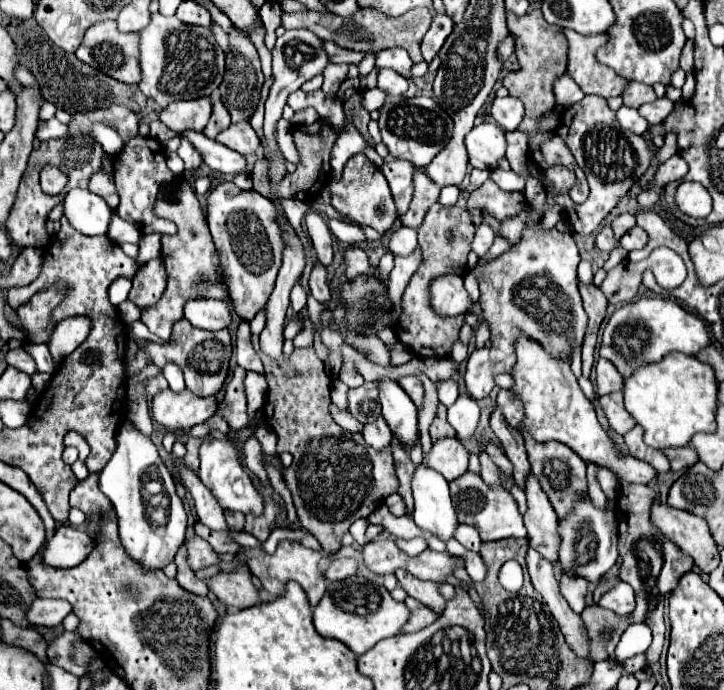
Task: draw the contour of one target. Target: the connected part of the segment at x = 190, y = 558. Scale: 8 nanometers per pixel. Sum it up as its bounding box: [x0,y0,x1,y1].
[184,535,218,569]

